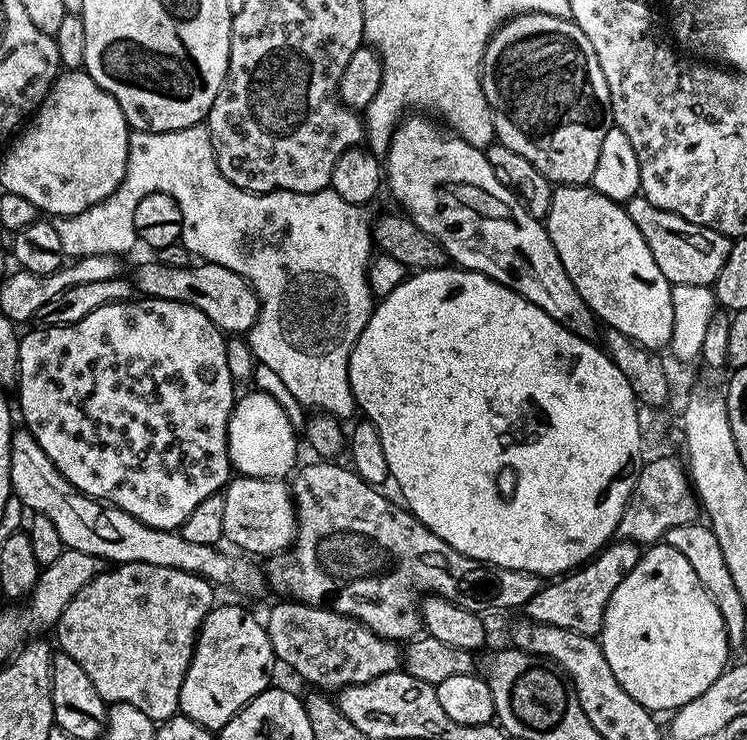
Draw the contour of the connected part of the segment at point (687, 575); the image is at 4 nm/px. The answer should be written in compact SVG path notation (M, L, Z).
M663 542L651 545L641 555L638 566L634 566L634 570L630 570L630 574L626 574L626 578L622 578L618 590L614 590L614 594L610 594L610 602L604 611L604 625L600 627L598 639L600 649L606 654L606 662L610 662L610 670L614 670L614 678L618 678L618 686L622 686L622 690L626 690L626 694L630 694L630 698L634 698L634 702L638 702L653 714L661 714L660 712L671 714L676 709L686 706L686 702L694 702L694 698L698 698L698 694L710 690L710 686L714 686L714 682L718 682L718 678L730 664L726 626L722 622L722 614L718 614L718 606L714 606L714 598L710 598L710 594L704 589L702 582L698 582L698 574L694 574L690 562L686 562L686 558L682 558L682 554L678 554L678 550L674 550Z

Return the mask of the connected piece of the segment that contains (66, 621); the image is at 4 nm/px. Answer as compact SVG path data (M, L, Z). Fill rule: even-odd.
M121 564L115 571L116 576L110 577L109 580L105 582L104 588L96 588L97 586L83 588L66 606L62 618L57 622L54 629L54 636L60 639L60 645L58 644L59 651L65 652L70 658L74 658L74 662L78 662L78 666L82 666L82 670L86 670L86 675L90 677L90 682L94 682L94 690L98 690L98 694L102 694L102 698L109 705L129 704L130 706L138 706L138 710L142 710L142 714L146 714L152 720L157 722L169 720L171 716L179 713L182 682L186 678L186 670L192 661L192 650L196 646L196 637L200 634L202 622L206 618L206 614L211 612L214 605L217 603L217 589L209 584L202 576L196 576L192 572L178 570L170 566Z

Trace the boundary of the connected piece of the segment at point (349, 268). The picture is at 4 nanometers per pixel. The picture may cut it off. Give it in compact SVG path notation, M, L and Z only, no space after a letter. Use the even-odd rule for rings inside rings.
M201 122L189 128L174 130L173 132L137 132L132 130L128 134L128 174L122 178L122 182L114 190L114 194L110 194L102 202L98 202L78 214L59 217L58 227L65 257L93 256L99 252L124 254L124 251L128 248L128 236L130 238L133 235L132 215L135 212L135 207L138 206L138 202L142 201L144 195L148 195L151 192L165 192L177 200L177 204L181 208L182 245L184 244L186 251L193 252L196 258L199 258L201 261L217 264L218 266L226 266L226 270L234 270L234 274L242 274L245 280L252 285L252 289L256 291L256 297L260 299L260 316L256 319L256 325L252 327L251 332L247 333L246 336L249 346L252 347L253 354L257 356L255 359L259 363L270 366L286 382L287 389L294 394L294 398L305 409L319 410L321 413L337 418L345 418L344 416L352 415L352 417L355 417L358 409L354 394L350 390L348 363L350 362L350 354L354 350L354 346L358 342L366 322L372 317L374 307L374 297L368 285L368 266L374 259L374 241L370 220L364 217L365 209L359 204L346 202L346 198L338 198L338 194L331 190L322 192L279 191L262 192L259 194L243 192L238 186L234 186L229 182L218 170L218 162L210 142L207 123Z

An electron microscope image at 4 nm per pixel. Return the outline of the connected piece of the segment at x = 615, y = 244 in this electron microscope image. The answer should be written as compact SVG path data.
M565 184L552 193L546 227L550 242L554 242L554 250L558 250L558 258L562 258L566 274L570 274L570 282L574 282L578 294L582 294L591 306L597 321L604 323L605 320L608 328L626 334L626 338L638 342L643 348L667 349L670 334L674 334L673 284L662 270L658 270L658 262L654 262L654 254L650 254L646 238L642 238L642 234L638 234L638 226L630 222L627 207L598 194L591 186Z

